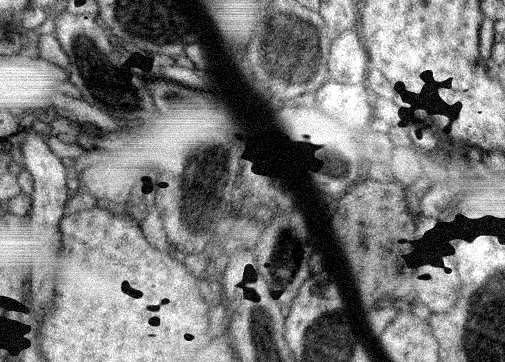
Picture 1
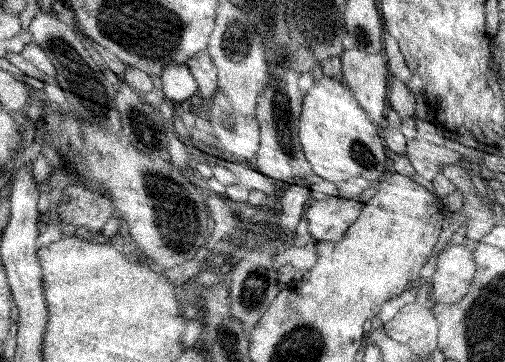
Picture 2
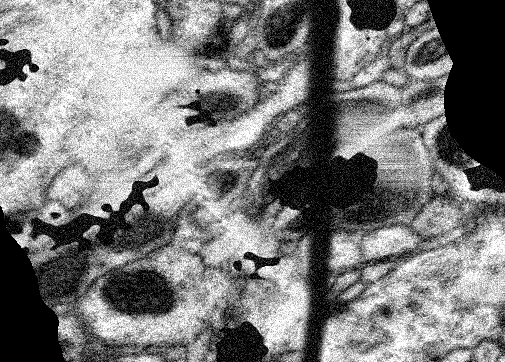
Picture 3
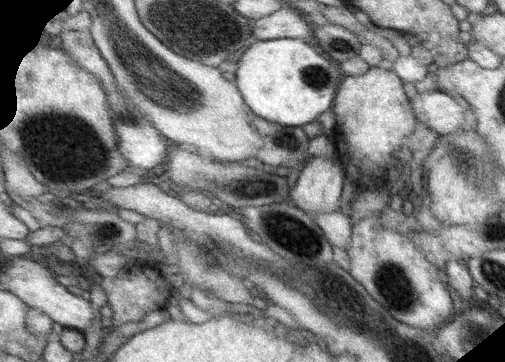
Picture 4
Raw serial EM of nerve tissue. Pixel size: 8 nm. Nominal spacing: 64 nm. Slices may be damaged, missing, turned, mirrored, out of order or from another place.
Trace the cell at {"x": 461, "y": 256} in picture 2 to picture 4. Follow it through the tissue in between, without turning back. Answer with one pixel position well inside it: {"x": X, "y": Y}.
{"x": 435, "y": 108}

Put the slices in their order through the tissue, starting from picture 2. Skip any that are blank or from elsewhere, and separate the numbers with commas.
2, 1, 3, 4

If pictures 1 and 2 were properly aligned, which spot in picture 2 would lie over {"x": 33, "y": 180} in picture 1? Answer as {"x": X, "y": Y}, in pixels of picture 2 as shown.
{"x": 8, "y": 209}

